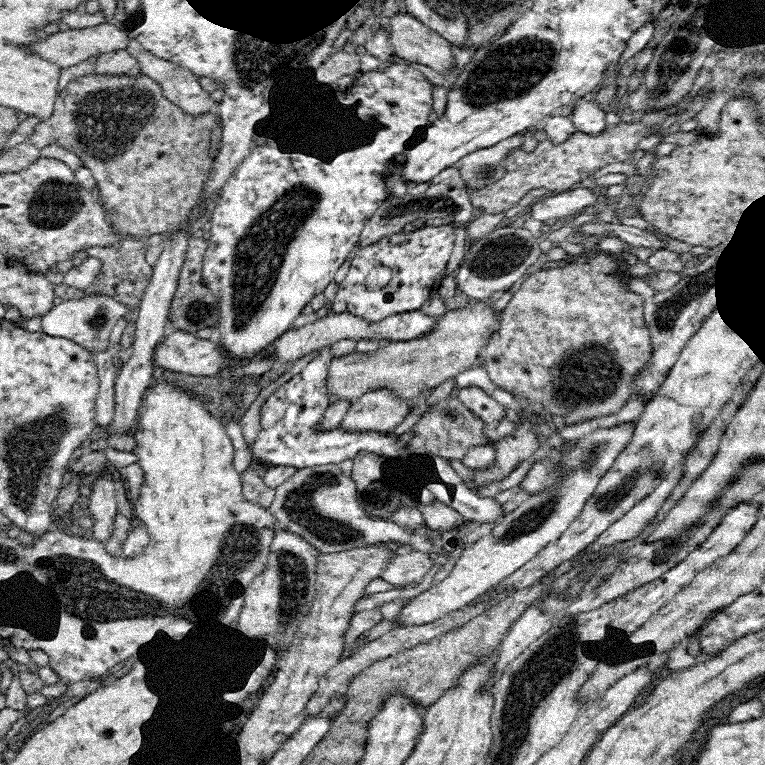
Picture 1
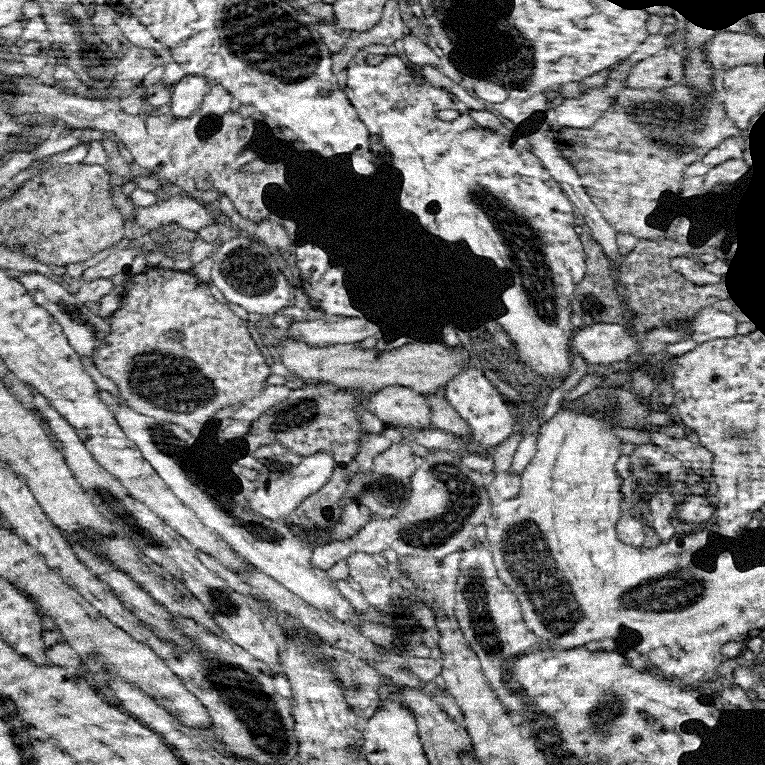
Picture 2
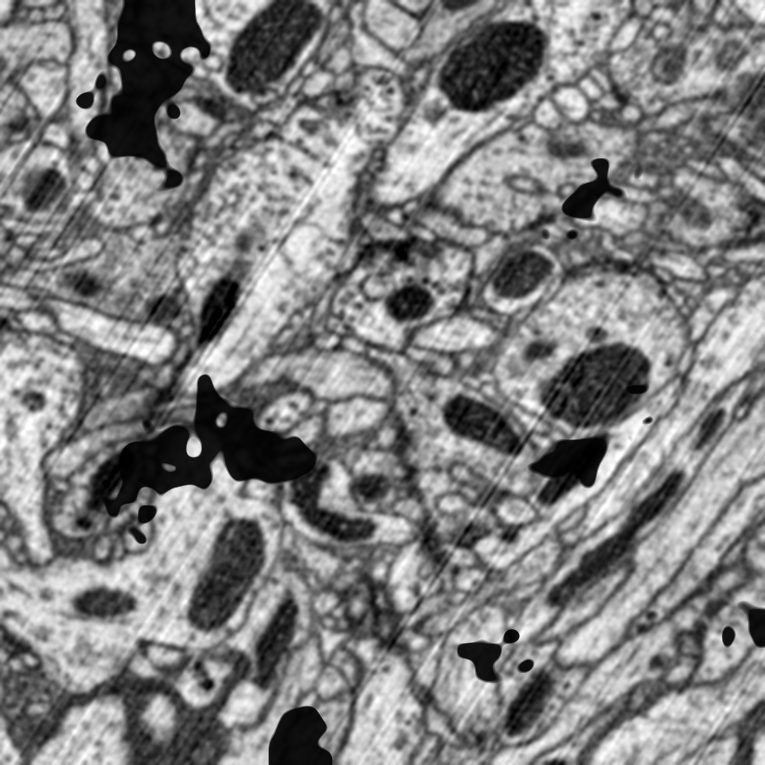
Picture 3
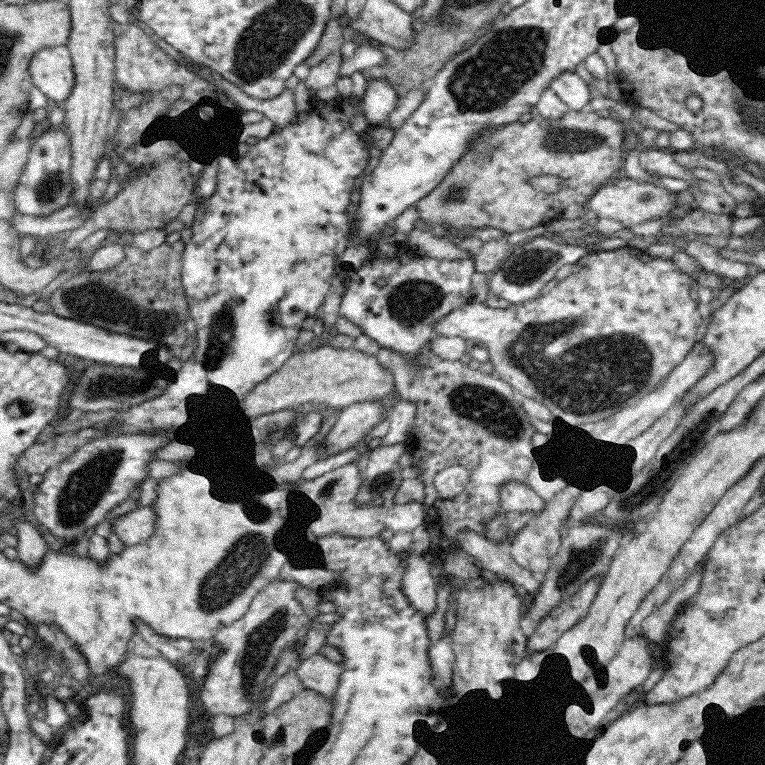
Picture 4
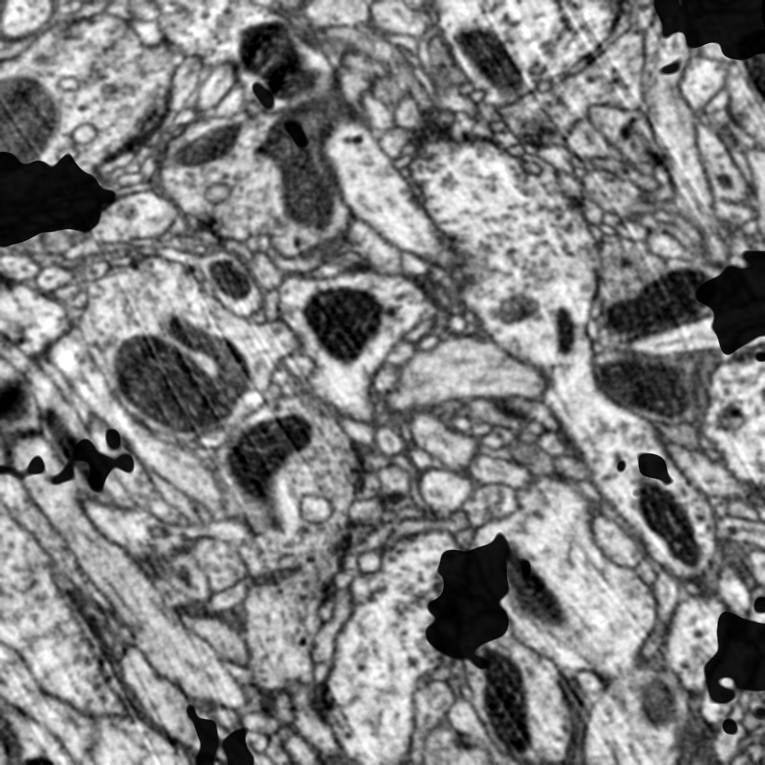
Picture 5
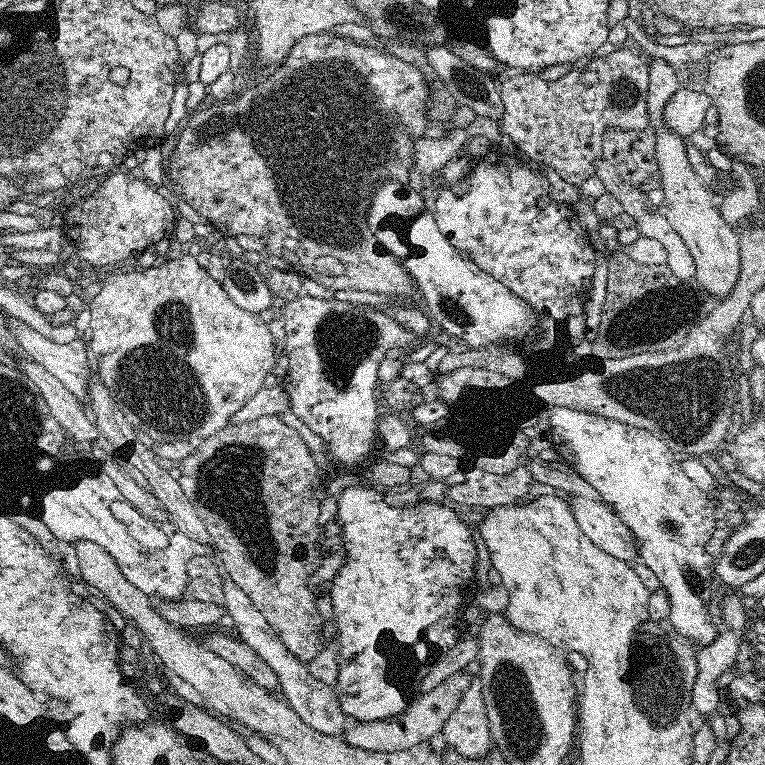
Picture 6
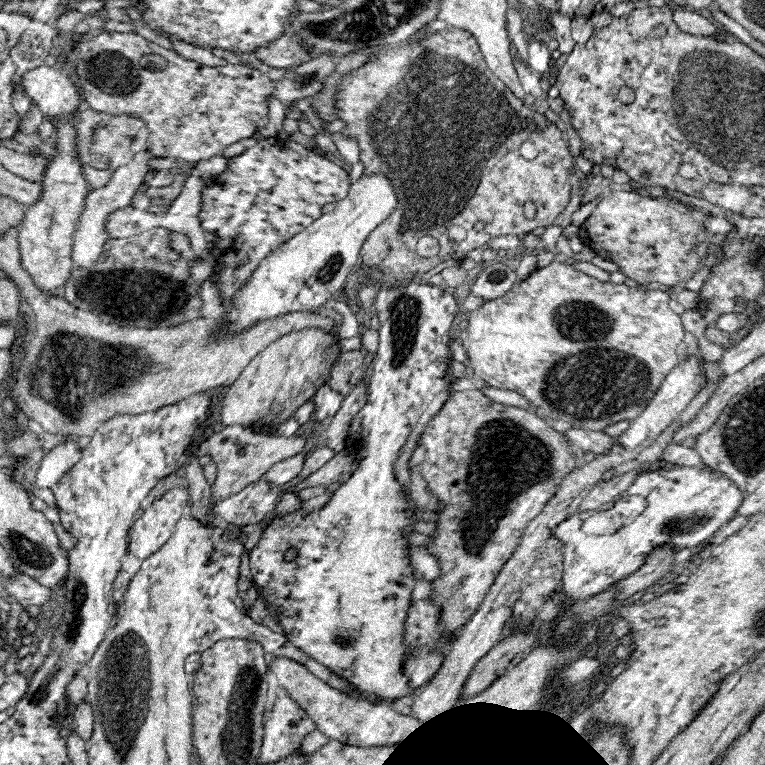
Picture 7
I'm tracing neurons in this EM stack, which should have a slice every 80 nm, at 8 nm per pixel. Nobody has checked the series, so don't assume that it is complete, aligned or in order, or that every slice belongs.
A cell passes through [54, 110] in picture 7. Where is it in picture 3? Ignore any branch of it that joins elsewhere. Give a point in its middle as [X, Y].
[44, 84]

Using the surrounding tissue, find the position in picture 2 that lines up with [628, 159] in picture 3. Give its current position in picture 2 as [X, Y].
[140, 157]

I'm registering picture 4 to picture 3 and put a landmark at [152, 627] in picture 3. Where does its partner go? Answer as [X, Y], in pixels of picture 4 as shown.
[154, 613]

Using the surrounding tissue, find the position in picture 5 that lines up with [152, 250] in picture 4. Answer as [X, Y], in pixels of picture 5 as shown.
[627, 242]

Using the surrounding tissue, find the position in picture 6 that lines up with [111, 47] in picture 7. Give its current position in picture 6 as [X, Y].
[621, 67]

